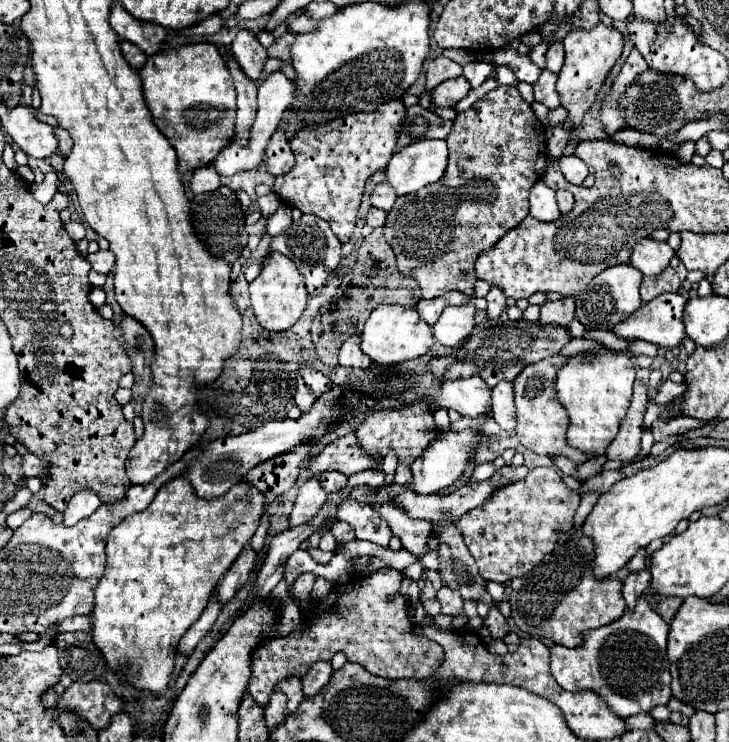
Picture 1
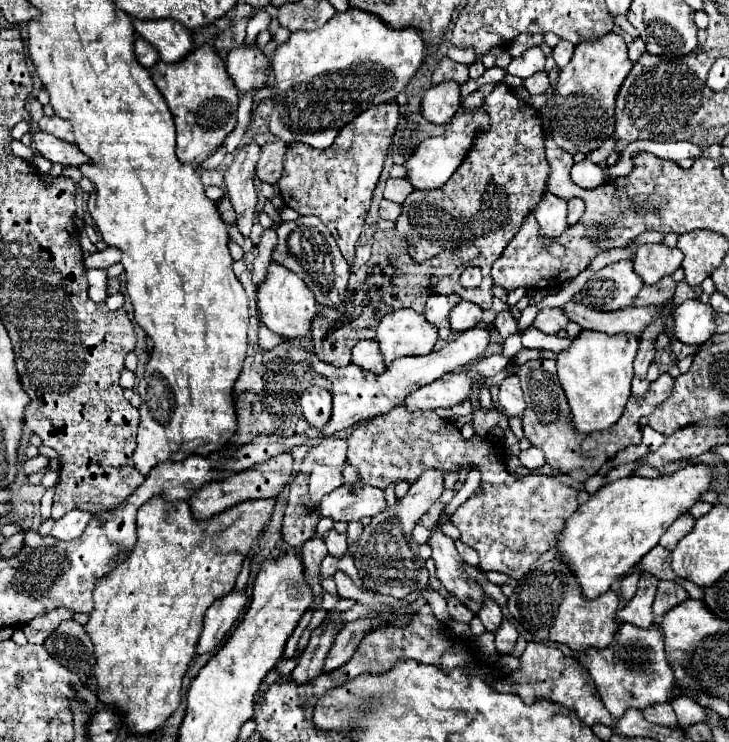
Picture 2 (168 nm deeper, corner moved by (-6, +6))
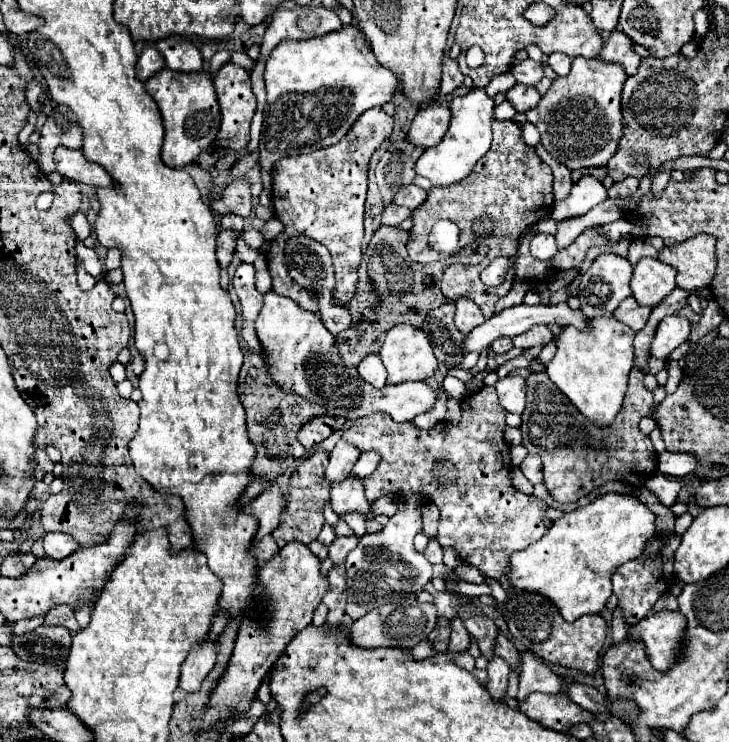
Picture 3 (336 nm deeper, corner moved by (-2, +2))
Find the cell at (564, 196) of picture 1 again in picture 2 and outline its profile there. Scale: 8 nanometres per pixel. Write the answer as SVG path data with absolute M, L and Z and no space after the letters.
M572 198L568 202L568 226L574 226L584 212L584 202L580 198Z

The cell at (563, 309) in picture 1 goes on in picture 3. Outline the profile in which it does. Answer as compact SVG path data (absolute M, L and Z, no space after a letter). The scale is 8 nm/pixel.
M532 326L532 330L514 338L514 348L524 350L530 346L544 346L552 340L552 332L548 326Z

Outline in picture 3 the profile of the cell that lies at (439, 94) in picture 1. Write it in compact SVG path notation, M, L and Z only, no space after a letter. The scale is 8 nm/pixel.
M434 98L434 102L428 102L424 108L416 112L408 132L408 140L424 148L436 146L436 142L440 142L440 138L446 134L448 126L450 126L450 108L448 104Z

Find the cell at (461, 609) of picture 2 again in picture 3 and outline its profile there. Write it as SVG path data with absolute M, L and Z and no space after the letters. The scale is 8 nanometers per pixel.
M452 618L450 620L450 628L452 628L452 634L450 634L450 646L448 646L448 650L450 652L462 652L462 650L466 650L468 644L470 644L470 634L464 628L464 624L460 622L460 618Z

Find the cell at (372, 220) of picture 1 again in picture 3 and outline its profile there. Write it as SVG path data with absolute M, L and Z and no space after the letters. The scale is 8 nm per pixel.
M386 206L384 212L382 212L382 224L388 224L388 226L398 226L402 220L406 220L410 216L410 210L408 208L400 208L400 206Z

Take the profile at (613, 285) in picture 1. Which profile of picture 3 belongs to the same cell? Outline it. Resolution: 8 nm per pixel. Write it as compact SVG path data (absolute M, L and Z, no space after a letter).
M600 254L588 272L580 276L580 310L592 316L612 316L618 304L632 296L632 266L616 254Z

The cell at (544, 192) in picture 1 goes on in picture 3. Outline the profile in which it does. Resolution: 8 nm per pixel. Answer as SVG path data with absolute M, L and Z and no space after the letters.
M542 232L534 234L534 238L530 242L530 252L532 252L532 256L542 258L542 260L552 258L558 252L556 238L552 234L542 234Z

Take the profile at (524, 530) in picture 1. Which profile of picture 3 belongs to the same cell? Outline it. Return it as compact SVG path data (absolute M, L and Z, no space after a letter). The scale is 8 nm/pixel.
M484 386L480 392L468 396L462 402L462 418L456 426L448 422L440 422L430 430L418 428L414 422L394 422L388 414L376 412L364 418L354 420L354 424L342 434L346 442L356 446L360 452L376 450L382 458L378 468L366 476L364 490L370 502L376 502L382 494L396 494L396 496L410 496L420 494L424 502L432 502L440 508L440 526L438 526L438 540L442 546L452 546L458 556L466 562L476 566L486 578L500 580L502 576L510 574L510 556L518 550L524 550L532 542L540 540L550 526L554 524L546 516L546 502L534 494L524 494L510 482L510 446L502 440L504 432L504 414L506 410L498 404L496 390L492 386Z

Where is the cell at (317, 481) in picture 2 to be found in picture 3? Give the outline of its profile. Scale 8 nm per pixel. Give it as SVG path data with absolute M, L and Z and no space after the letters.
M340 440L336 444L336 448L330 452L330 464L328 464L326 474L324 474L326 482L338 484L338 482L346 480L352 466L354 466L354 462L358 460L358 456L360 456L360 452L356 448L348 446L348 442Z

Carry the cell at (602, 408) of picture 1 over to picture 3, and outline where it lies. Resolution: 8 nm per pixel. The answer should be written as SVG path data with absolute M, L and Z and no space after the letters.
M596 316L592 318L592 330L580 332L576 328L564 328L562 336L556 338L556 356L546 364L550 380L568 396L568 400L578 408L578 412L592 424L606 428L612 424L622 408L628 374L632 370L634 358L634 330L618 322L616 318Z

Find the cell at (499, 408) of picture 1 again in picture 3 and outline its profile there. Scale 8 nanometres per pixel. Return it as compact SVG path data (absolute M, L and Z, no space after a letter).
M506 376L506 378L498 380L496 392L498 392L500 406L506 412L522 414L522 410L526 406L526 386L524 386L522 376Z

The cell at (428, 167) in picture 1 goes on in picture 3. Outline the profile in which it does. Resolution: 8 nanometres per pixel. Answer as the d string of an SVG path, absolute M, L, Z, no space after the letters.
M472 88L472 94L454 98L450 102L452 110L452 122L440 144L426 148L422 156L416 162L416 174L424 176L432 182L432 186L450 186L466 178L474 164L490 150L492 144L492 130L490 124L494 120L494 100L482 90L482 88Z

